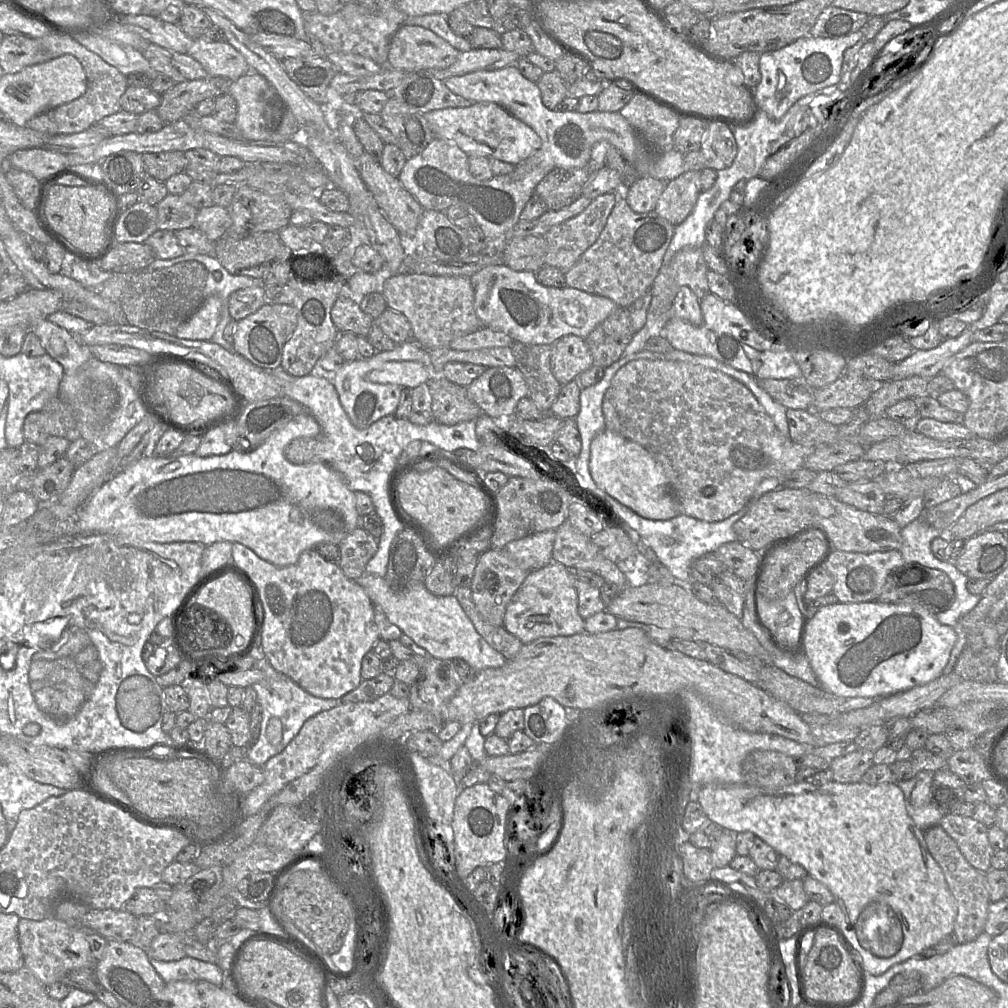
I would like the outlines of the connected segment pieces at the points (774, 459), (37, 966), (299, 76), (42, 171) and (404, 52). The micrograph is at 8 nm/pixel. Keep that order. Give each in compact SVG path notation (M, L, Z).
M639 359L628 362L615 374L604 395L602 408L606 429L640 444L663 466L678 504L679 514L706 522L722 521L739 512L749 501L761 481L766 478L782 480L792 472L802 468L806 457L816 448L804 447L793 442L790 437L785 437L776 428L772 418L752 392L736 379L718 370L684 361Z
M54 917L40 921L20 918L18 940L24 966L47 987L55 982L62 982L68 972L79 968L95 967L97 962L87 941L87 931Z
M291 57L282 60L282 65L292 81L313 101L326 103L326 93L336 67L326 57Z
M47 147L18 149L10 154L11 166L26 171L42 181L68 165L67 154Z
M406 22L391 39L386 66L405 72L442 69L451 66L457 60L460 53L459 50L432 30Z

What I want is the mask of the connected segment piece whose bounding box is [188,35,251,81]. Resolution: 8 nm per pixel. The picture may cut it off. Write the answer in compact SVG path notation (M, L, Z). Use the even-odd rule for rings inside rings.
M201 35L194 38L188 54L203 66L209 76L235 81L251 72L244 56L227 41L213 42Z

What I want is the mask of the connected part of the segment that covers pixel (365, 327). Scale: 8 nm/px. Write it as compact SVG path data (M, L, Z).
M339 296L331 310L332 321L340 333L352 332L367 337L374 319L363 312L357 301L349 296Z

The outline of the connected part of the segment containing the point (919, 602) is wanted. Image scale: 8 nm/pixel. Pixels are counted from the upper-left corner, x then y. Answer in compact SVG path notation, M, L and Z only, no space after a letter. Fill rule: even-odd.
M917 562L904 563L892 569L885 580L877 602L920 606L932 615L947 611L955 601L955 588L949 576L941 570Z

